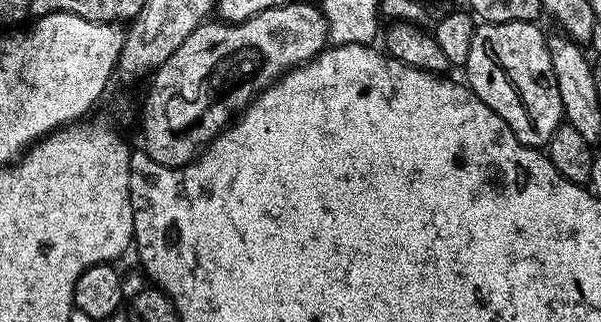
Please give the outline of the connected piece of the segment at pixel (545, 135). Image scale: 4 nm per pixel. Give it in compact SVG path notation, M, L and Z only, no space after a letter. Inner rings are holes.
M510 22L509 24L476 25L473 36L473 48L469 48L469 60L465 67L466 85L481 99L521 140L526 146L536 148L546 147L547 141L557 132L557 128L564 125L563 105L561 104L561 92L557 92L557 80L553 76L553 60L549 56L547 47L548 35L539 31L540 27L533 22Z

